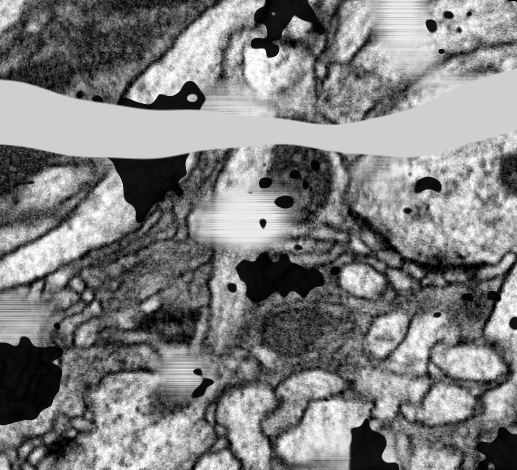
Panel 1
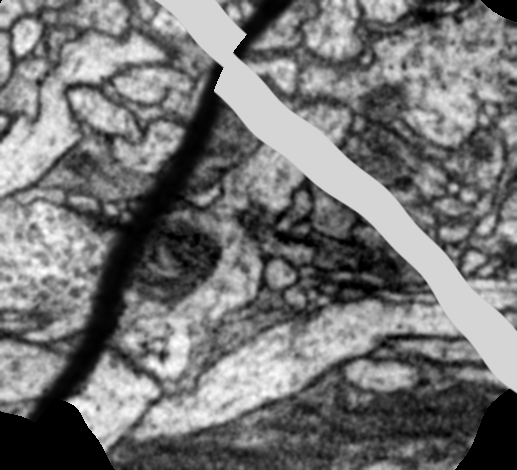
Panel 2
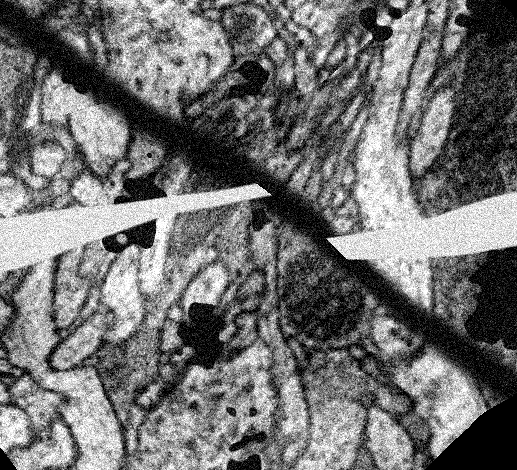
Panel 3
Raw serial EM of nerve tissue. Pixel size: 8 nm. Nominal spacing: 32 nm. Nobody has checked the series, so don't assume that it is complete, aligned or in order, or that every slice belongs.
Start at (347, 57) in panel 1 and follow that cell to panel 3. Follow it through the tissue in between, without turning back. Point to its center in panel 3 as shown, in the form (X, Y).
(388, 442)

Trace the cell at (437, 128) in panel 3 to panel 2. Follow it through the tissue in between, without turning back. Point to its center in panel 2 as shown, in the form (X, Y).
(389, 377)

